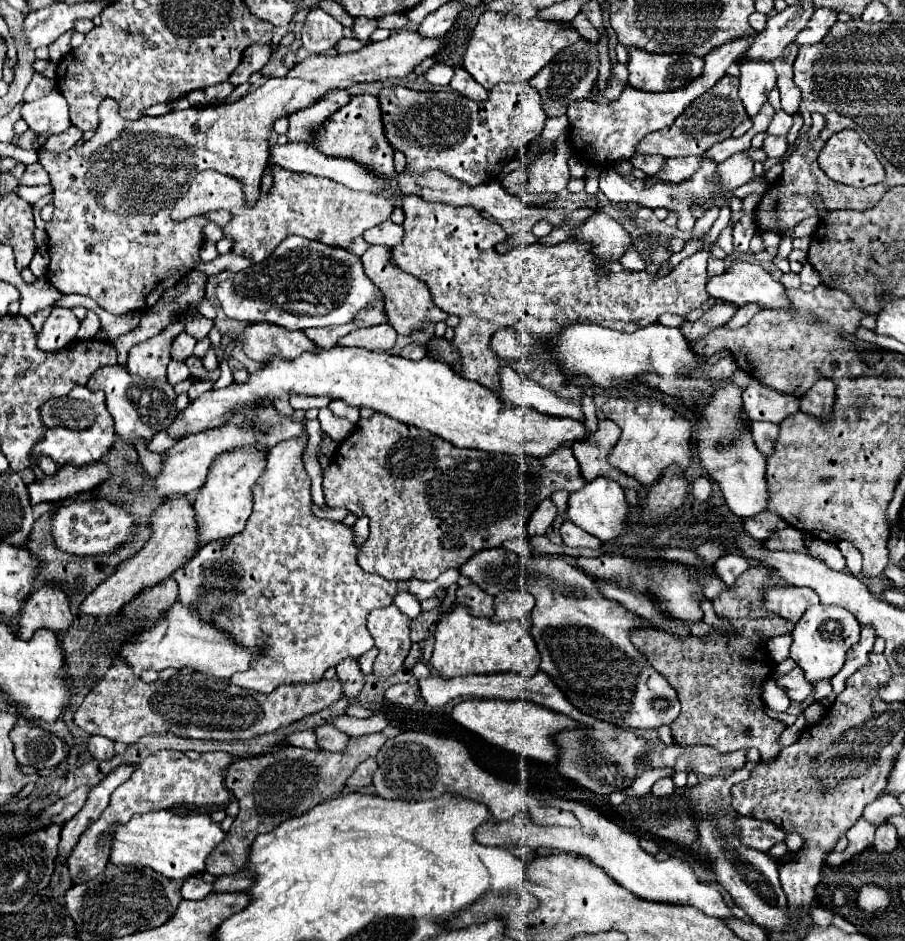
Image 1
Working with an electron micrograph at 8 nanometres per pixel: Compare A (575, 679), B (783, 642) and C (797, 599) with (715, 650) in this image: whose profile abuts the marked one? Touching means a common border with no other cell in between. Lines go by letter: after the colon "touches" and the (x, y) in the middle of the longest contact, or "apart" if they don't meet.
A: touches (657, 671)
B: touches (771, 638)
C: touches (773, 610)

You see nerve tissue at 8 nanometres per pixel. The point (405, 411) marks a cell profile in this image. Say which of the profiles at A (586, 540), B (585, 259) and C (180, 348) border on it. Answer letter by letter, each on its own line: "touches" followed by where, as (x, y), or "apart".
A: apart
B: touches (473, 380)
C: apart

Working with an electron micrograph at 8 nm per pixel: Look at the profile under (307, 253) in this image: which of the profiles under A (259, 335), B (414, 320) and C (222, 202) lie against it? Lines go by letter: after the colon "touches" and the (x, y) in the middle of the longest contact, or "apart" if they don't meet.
A: touches (276, 324)
B: touches (372, 280)
C: touches (304, 238)

